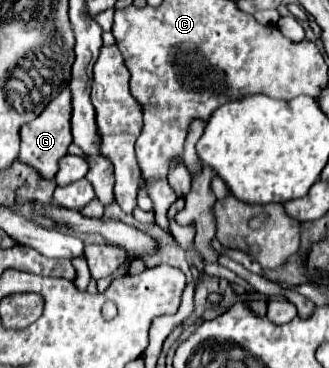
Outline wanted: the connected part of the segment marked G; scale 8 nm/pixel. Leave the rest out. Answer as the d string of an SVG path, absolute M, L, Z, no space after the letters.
M64 89L56 99L52 99L48 103L48 107L42 111L40 117L36 117L32 123L22 127L22 131L20 131L20 135L22 135L20 161L38 169L42 177L52 179L58 171L58 161L68 153L68 147L72 145L70 117L72 117L72 93L68 89Z

